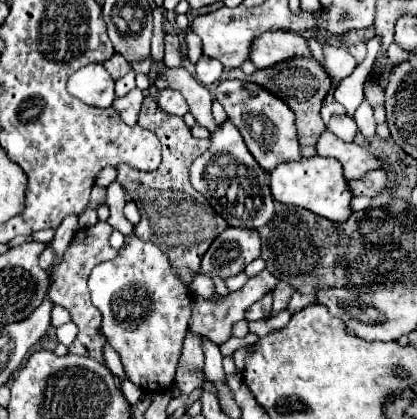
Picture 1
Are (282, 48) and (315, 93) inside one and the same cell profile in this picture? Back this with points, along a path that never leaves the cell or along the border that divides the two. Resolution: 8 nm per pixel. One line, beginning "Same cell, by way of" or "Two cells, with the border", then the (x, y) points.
Two cells, with the border (258, 69), (266, 70), (269, 68), (274, 68), (275, 66), (286, 64), (290, 61), (295, 61), (297, 58), (311, 57), (312, 55)

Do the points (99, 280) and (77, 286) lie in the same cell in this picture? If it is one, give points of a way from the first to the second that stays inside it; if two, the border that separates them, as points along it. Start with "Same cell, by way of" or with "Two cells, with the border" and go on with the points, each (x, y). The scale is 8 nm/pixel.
Two cells, with the border (107, 343), (107, 339), (101, 330), (102, 314), (92, 303), (88, 289), (88, 279), (95, 266), (109, 260), (114, 260), (118, 256), (118, 248)

